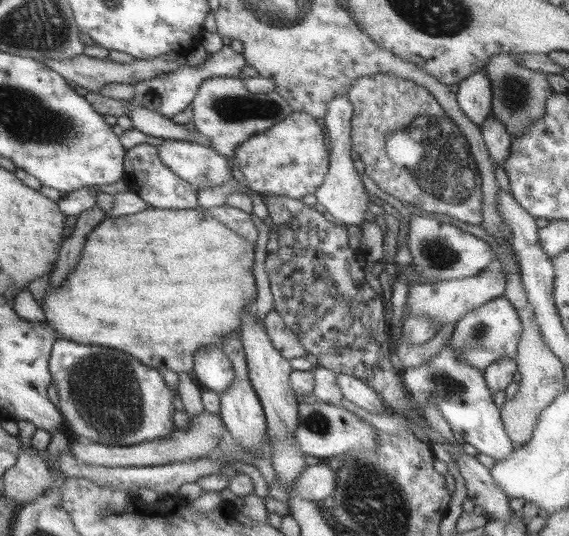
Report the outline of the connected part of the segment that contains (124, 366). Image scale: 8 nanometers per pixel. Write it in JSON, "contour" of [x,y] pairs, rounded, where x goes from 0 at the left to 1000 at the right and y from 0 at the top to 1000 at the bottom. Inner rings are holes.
{"contour":[[[100,629],[88,655],[83,690],[104,741],[98,763],[109,771],[120,804],[141,821],[185,830],[237,830],[293,815],[306,804],[301,774],[308,767],[304,746],[311,731],[290,718],[279,690],[251,681],[218,655],[167,642],[142,644],[125,632]]]}

